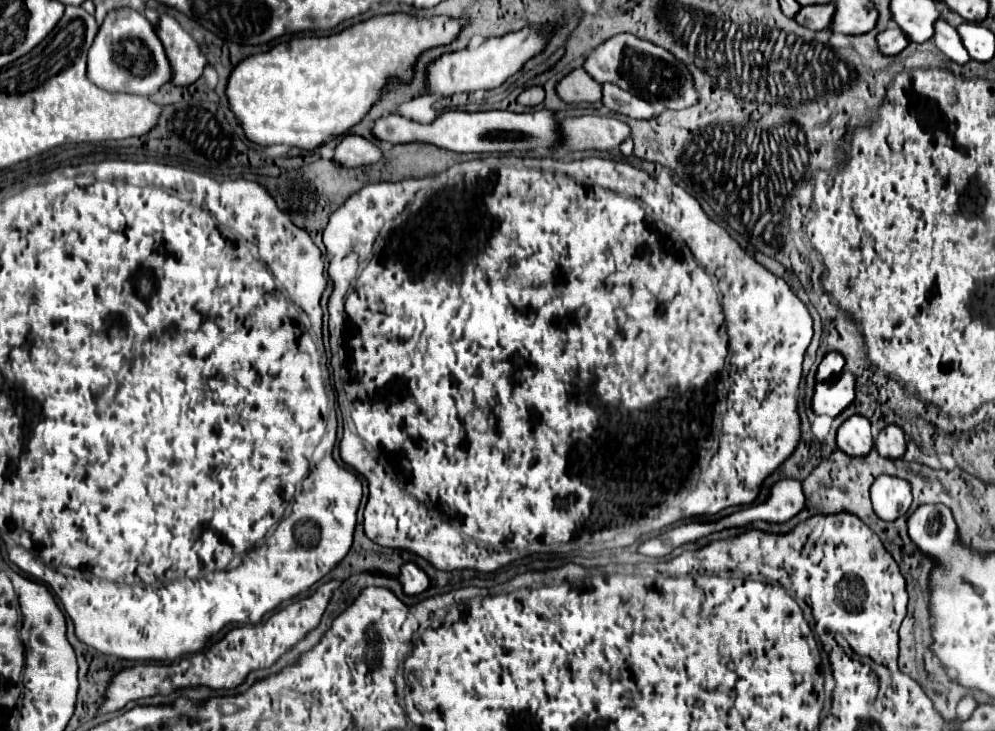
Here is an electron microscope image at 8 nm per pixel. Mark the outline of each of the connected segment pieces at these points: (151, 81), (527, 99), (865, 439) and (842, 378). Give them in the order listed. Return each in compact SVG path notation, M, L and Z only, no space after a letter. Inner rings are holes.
M116 9L106 15L88 51L88 79L104 91L132 95L152 95L170 81L164 47L144 15L132 9Z
M532 85L532 87L528 87L528 89L524 89L524 93L520 93L518 95L518 103L520 105L530 105L530 107L534 107L534 105L540 105L545 98L545 91L543 87L538 85Z
M852 415L838 427L838 447L848 455L866 455L874 447L870 421L864 415Z
M848 371L838 373L834 379L816 383L812 395L812 411L816 415L836 417L854 401L854 375Z

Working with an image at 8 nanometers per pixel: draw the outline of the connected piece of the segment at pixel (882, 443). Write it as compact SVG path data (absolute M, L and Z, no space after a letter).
M886 425L876 437L876 451L882 457L898 459L906 451L906 435L898 425Z

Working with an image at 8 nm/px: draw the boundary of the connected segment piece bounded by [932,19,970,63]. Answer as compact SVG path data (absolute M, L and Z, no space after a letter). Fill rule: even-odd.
M938 19L938 21L934 23L934 37L932 37L932 39L934 39L936 47L938 47L944 55L948 55L952 61L956 61L956 63L968 63L968 61L970 61L966 49L962 47L962 41L958 39L956 29L950 27L944 19Z

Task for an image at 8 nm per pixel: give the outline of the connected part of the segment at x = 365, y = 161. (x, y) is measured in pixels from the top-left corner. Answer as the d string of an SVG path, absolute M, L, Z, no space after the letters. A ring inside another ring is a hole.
M346 133L334 151L334 161L344 167L372 165L382 159L382 149L376 141L356 133Z

